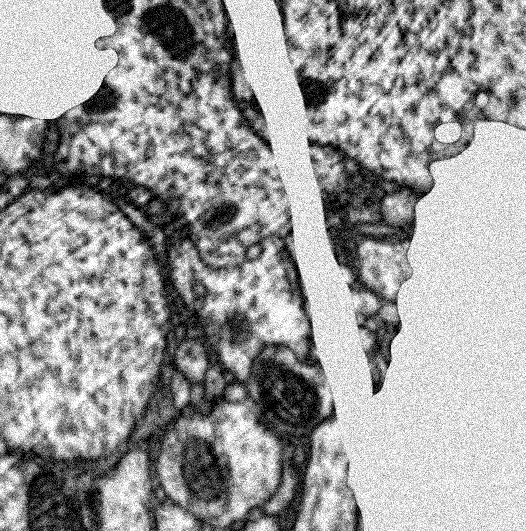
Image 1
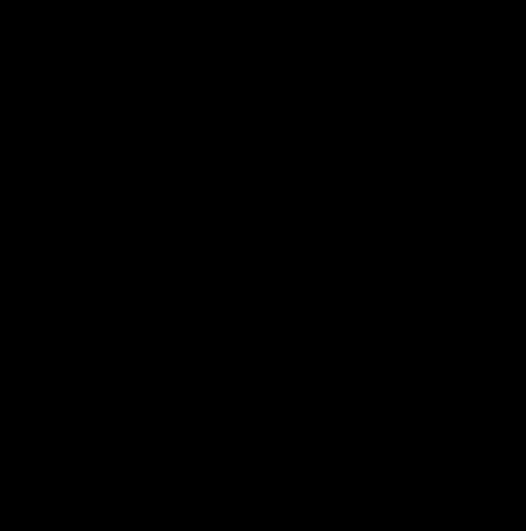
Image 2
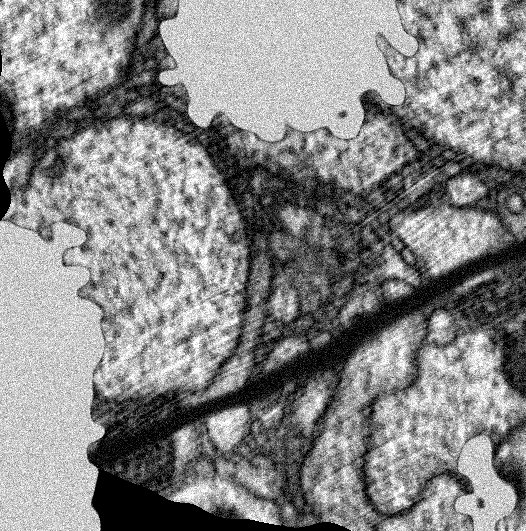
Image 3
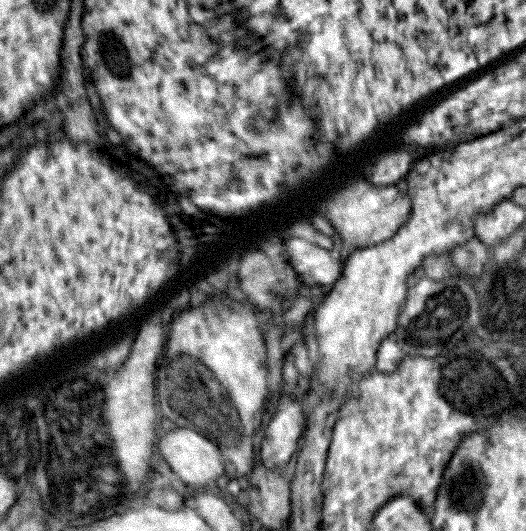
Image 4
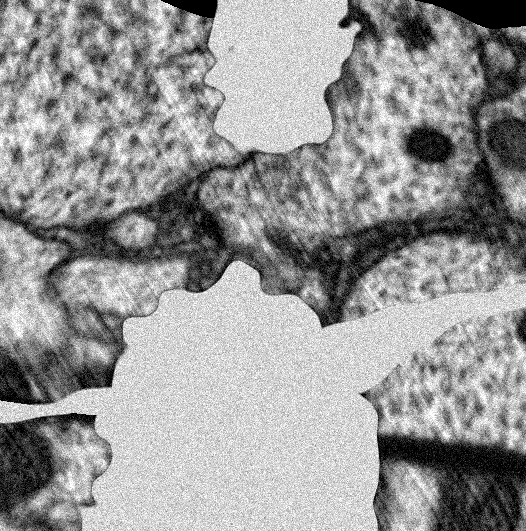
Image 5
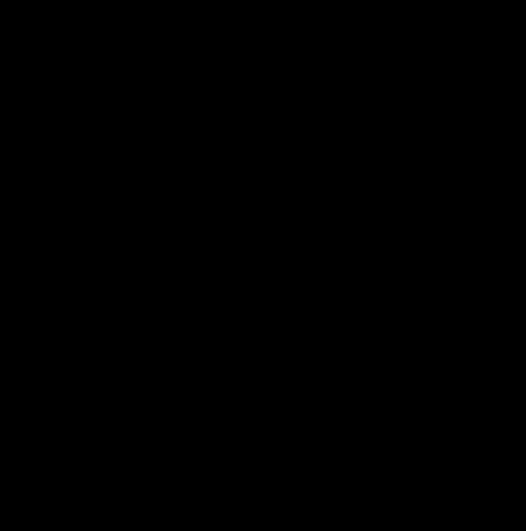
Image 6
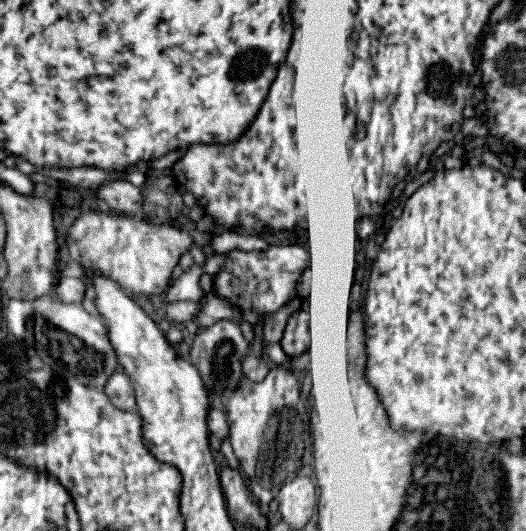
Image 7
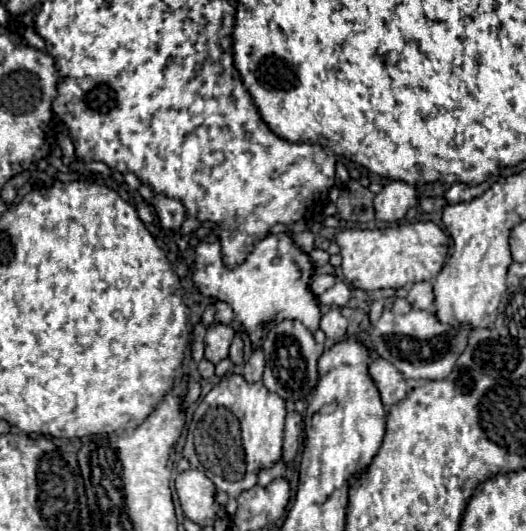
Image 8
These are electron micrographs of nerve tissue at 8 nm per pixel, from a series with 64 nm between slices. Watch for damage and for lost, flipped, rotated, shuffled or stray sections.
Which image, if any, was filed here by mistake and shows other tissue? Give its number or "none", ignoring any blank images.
none

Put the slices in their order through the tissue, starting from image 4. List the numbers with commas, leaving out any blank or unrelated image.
4, 3, 7, 8, 5, 1

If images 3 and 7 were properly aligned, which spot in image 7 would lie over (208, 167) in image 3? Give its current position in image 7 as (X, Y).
(405, 215)

